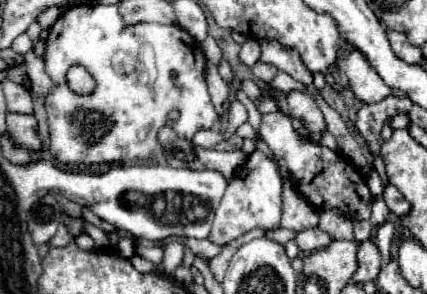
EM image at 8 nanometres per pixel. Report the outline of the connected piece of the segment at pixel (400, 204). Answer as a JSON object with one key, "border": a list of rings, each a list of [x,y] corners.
{"border":[[[387,184],[383,188],[383,200],[385,200],[387,208],[397,216],[403,216],[409,210],[409,202],[401,196],[401,192],[393,184]]]}

